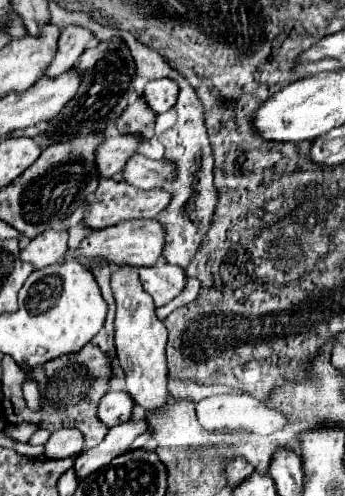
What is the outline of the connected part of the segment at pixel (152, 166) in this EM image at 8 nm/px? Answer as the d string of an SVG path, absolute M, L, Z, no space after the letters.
M134 155L128 159L122 177L126 183L138 189L154 189L168 187L176 179L176 167L168 159L148 159L144 155Z

